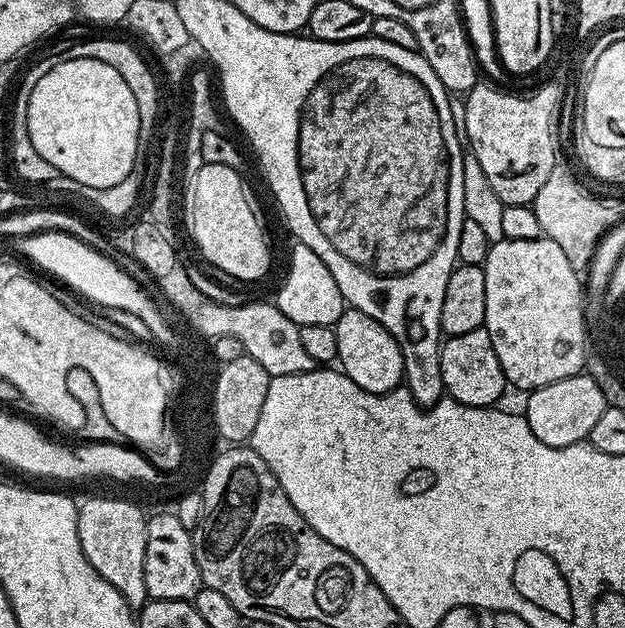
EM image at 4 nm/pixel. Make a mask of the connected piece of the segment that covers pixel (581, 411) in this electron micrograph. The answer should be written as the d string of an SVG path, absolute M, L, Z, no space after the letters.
M580 375L530 390L525 416L533 435L549 447L569 447L590 438L597 419L609 408L601 388L590 375Z

